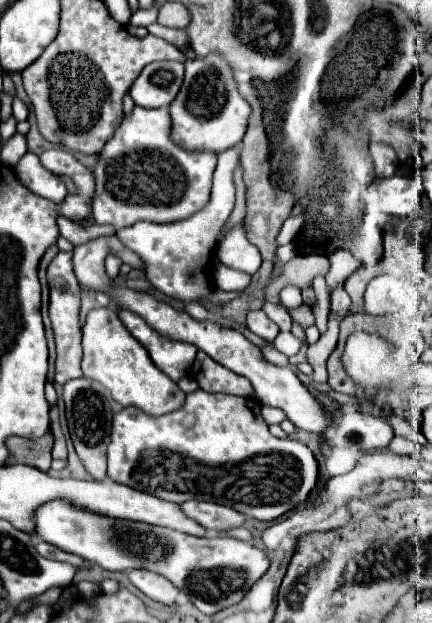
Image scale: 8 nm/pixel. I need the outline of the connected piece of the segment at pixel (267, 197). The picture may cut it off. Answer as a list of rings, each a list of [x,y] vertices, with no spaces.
[[[251,82],[239,84],[239,92],[247,98],[247,102],[253,108],[251,120],[249,120],[249,128],[245,132],[245,138],[241,140],[241,166],[245,170],[243,180],[247,186],[247,216],[245,216],[245,228],[247,228],[247,236],[249,240],[261,250],[263,260],[269,260],[273,264],[277,264],[277,234],[283,226],[283,222],[289,218],[293,206],[295,206],[295,196],[289,190],[275,190],[271,184],[271,164],[269,164],[269,138],[263,126],[263,108],[257,96],[257,90]]]

